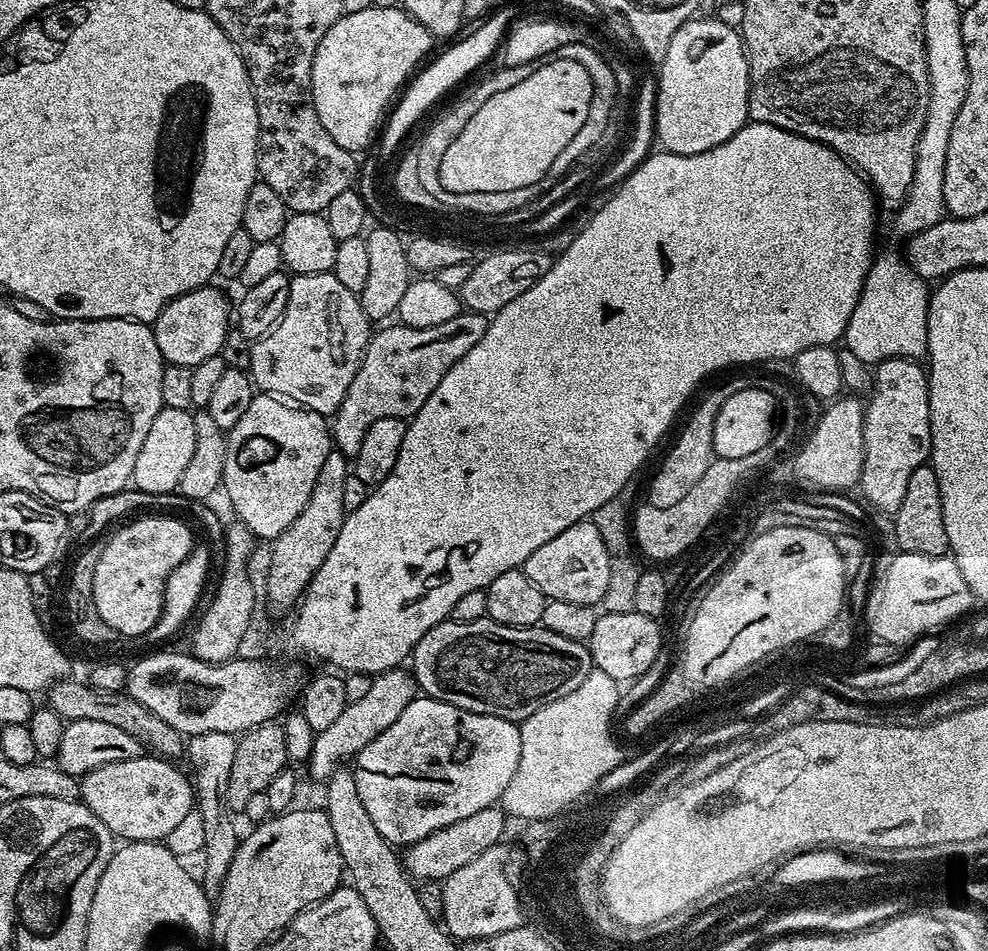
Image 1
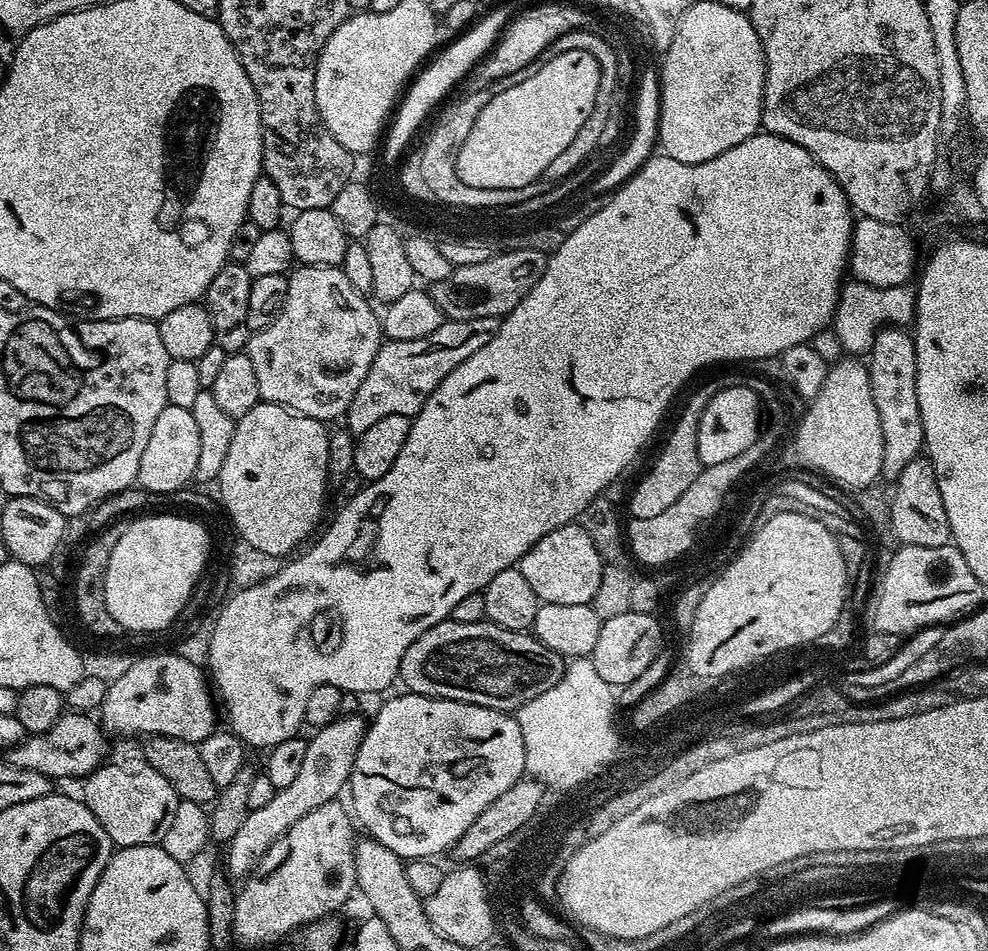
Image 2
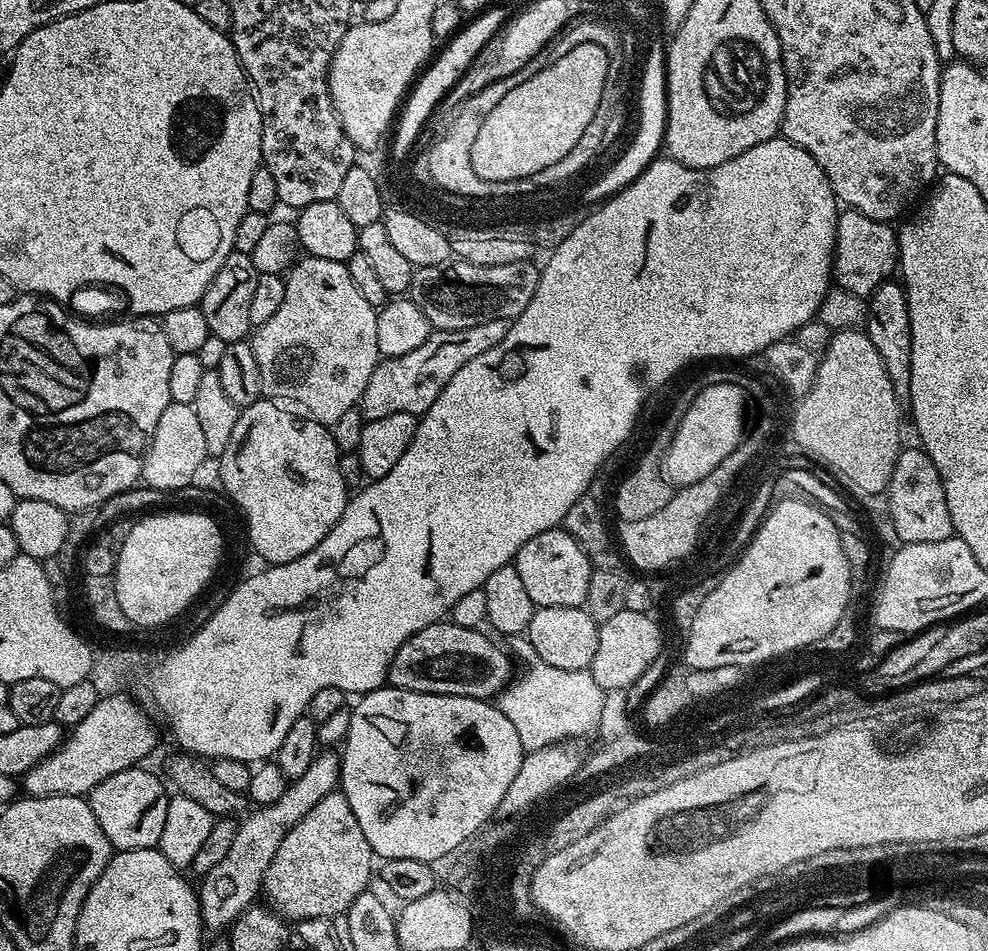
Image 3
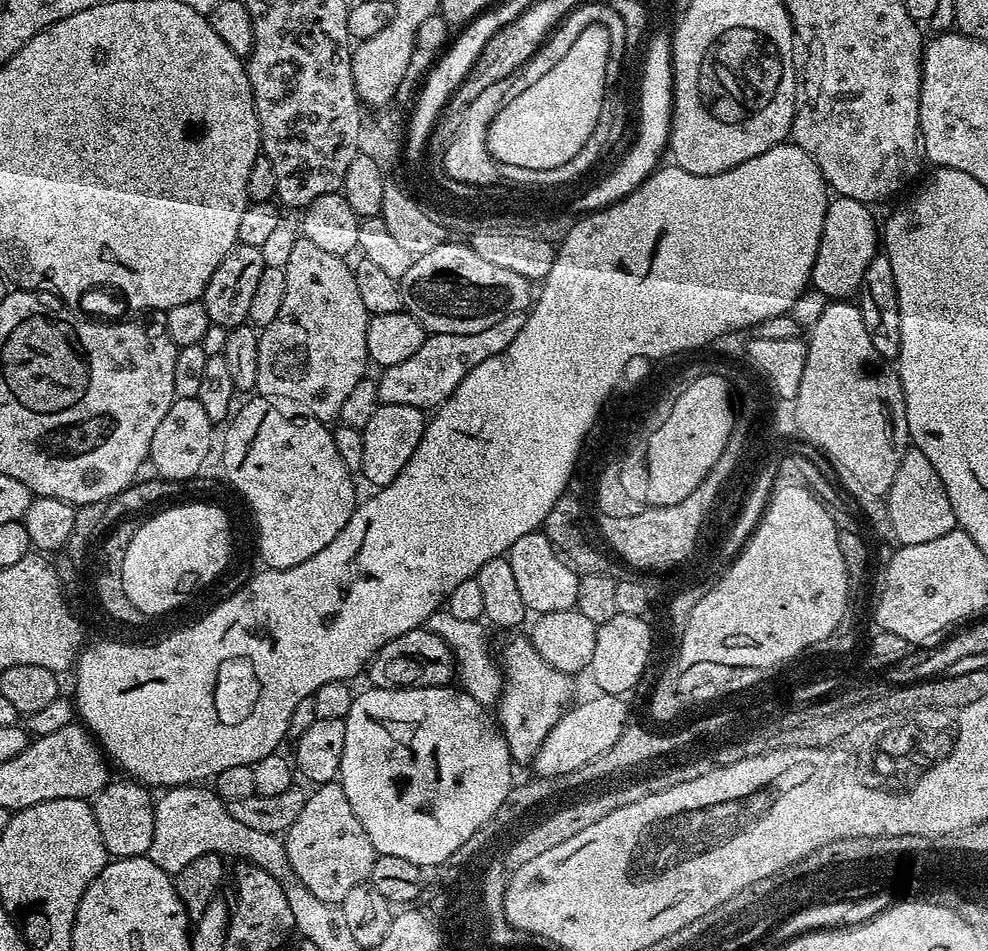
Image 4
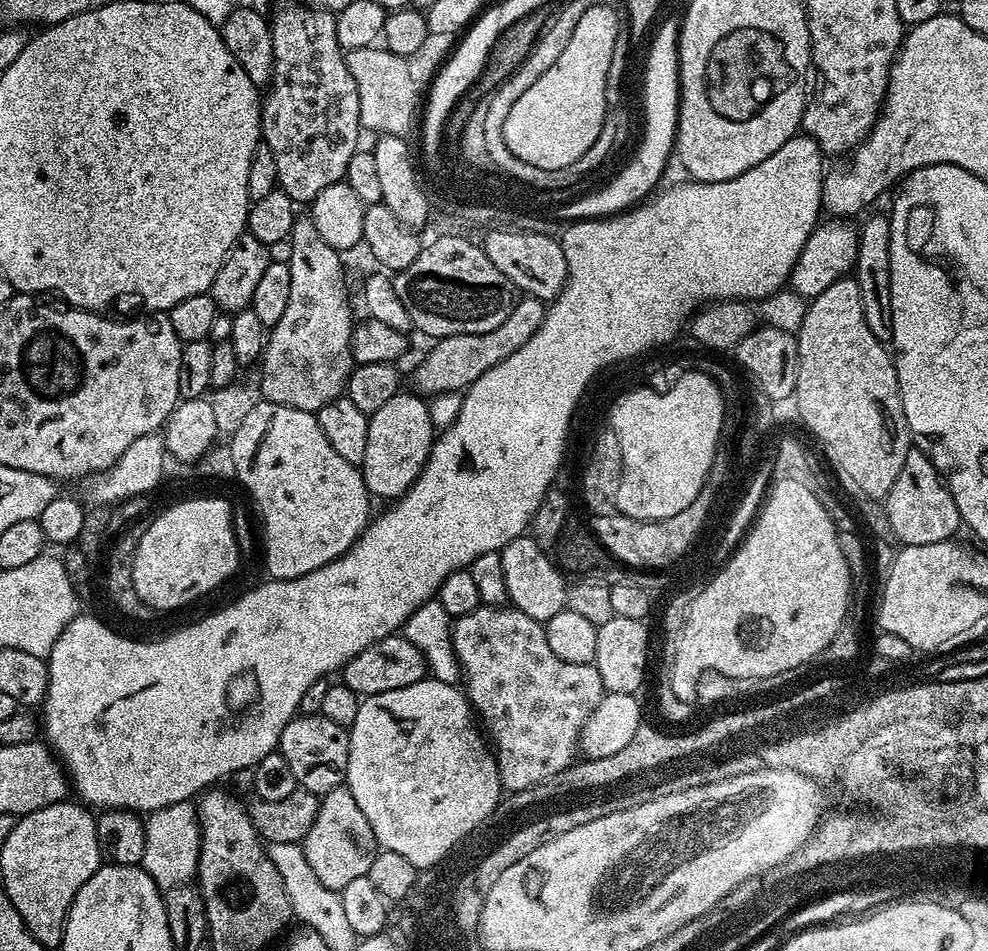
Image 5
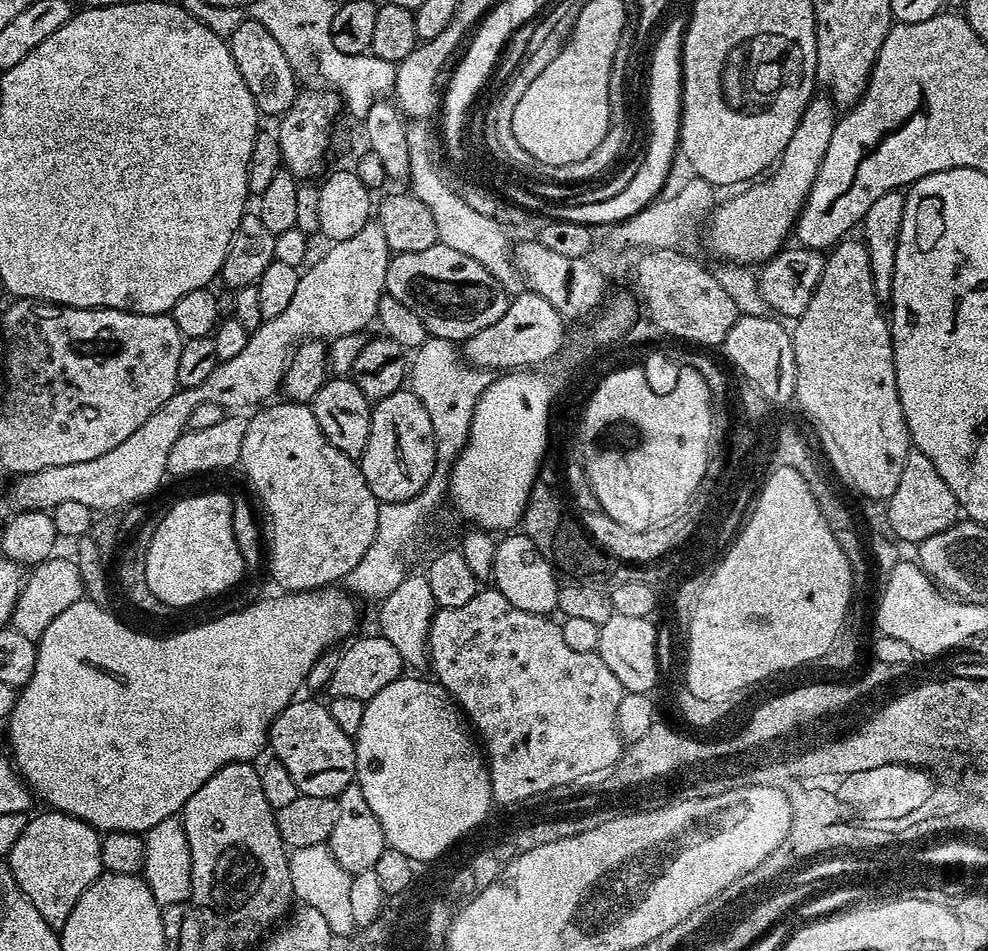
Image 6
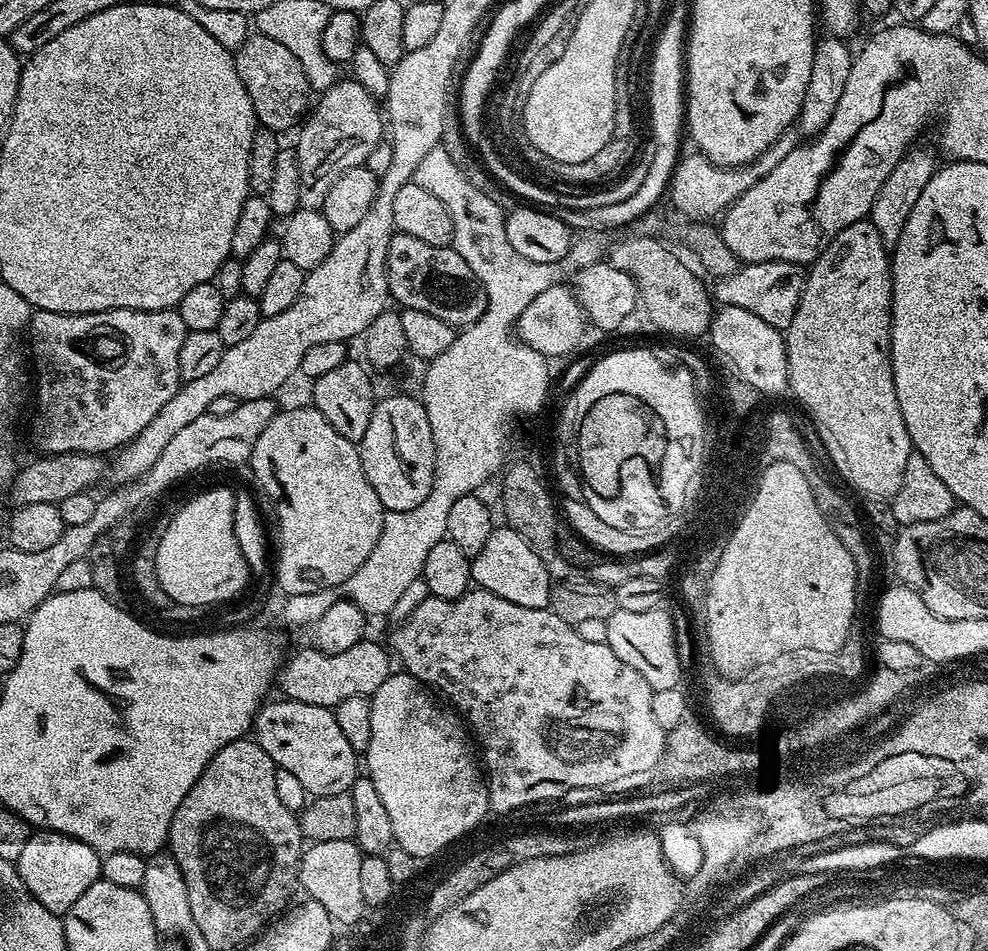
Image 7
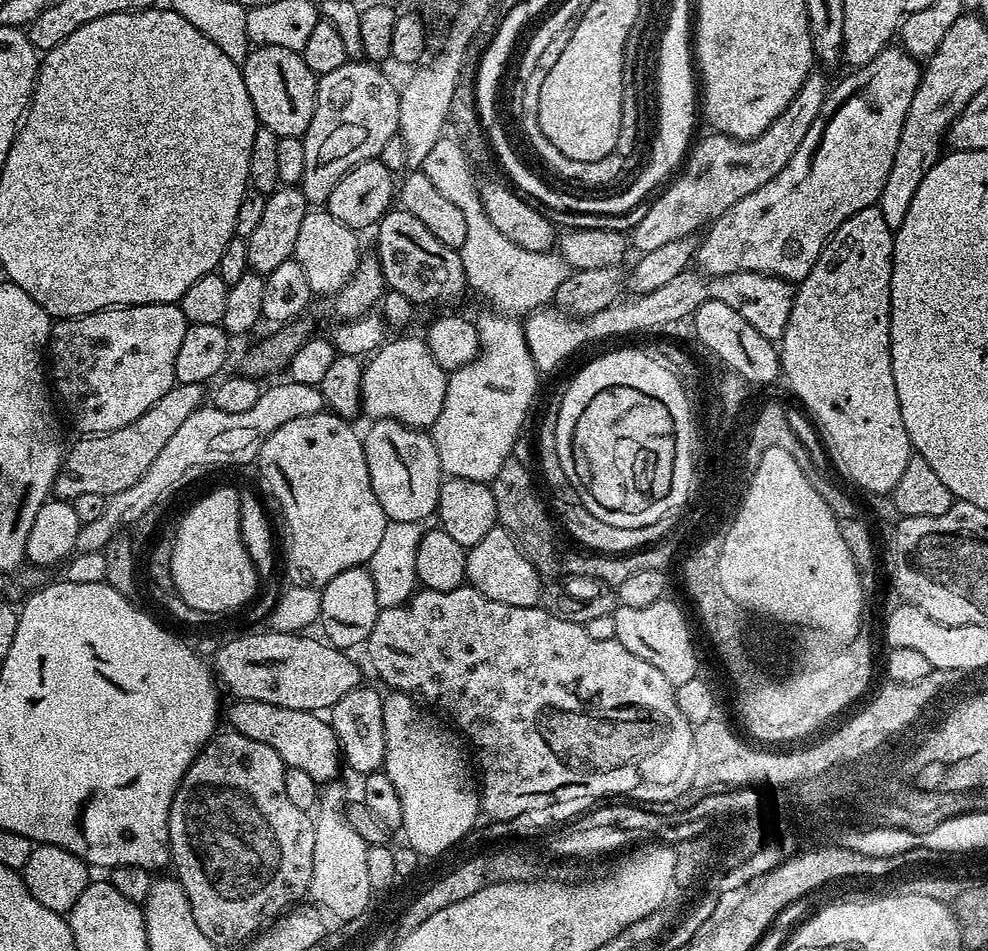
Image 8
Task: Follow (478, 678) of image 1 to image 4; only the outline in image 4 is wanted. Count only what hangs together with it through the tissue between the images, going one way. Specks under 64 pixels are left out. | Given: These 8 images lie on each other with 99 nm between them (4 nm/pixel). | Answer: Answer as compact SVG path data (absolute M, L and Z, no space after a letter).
M421 626L386 642L366 665L368 684L373 688L422 688L451 685L457 675L456 657L438 634Z

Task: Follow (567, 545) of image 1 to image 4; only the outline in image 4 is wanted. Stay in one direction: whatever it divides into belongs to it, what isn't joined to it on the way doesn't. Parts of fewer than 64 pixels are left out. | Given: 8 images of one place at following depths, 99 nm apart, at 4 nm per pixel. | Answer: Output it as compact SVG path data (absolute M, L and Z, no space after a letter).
M537 530L530 534L522 534L514 546L506 553L510 562L510 571L522 594L522 602L526 602L529 613L543 614L554 610L570 610L576 607L580 576L575 568L556 551L543 531Z

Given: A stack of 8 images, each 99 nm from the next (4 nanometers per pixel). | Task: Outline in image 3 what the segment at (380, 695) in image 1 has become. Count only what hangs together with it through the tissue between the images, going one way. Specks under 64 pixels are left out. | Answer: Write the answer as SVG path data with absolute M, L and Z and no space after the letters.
M317 751L306 769L306 774L291 781L282 798L278 798L278 802L257 807L257 812L249 811L237 823L234 842L226 853L226 858L222 858L222 862L218 862L218 866L214 866L214 870L205 874L198 884L200 918L204 921L205 933L227 933L232 923L246 909L257 903L266 878L266 870L270 870L270 862L274 862L274 854L282 838L286 838L292 827L302 822L302 818L306 818L306 814L310 814L310 810L314 810L314 806L318 806L318 802L322 802L326 794L337 791L341 783L340 773L341 757L335 751Z

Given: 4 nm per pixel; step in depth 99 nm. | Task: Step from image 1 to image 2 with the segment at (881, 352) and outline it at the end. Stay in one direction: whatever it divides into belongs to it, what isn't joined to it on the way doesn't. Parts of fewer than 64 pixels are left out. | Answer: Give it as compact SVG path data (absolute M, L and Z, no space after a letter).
M853 279L841 287L840 300L836 303L834 329L845 353L860 358L871 353L872 344L881 328L911 325L915 311L916 297L911 287L879 288Z

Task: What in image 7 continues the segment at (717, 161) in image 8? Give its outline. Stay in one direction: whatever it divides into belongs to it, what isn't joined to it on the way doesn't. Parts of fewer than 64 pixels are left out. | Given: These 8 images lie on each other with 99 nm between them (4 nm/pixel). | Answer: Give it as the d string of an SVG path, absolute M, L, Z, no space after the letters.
M792 130L782 133L757 160L737 168L720 168L699 154L685 155L677 163L676 172L670 183L673 210L681 212L688 222L704 222L712 218L708 216L719 217L739 196L746 194L750 186L754 186L763 176L770 174L770 170L774 170L774 166L778 166L778 162L782 162L782 158L786 158L790 150L798 147L798 139L796 140L795 135L797 136L797 133Z

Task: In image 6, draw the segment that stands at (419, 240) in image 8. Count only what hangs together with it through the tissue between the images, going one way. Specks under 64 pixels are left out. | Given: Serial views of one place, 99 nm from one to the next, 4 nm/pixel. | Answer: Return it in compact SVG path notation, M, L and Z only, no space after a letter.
M439 242L430 246L430 250L395 253L386 266L384 287L387 295L398 298L398 302L410 306L410 310L414 310L414 314L422 318L429 337L437 336L453 342L468 340L474 334L478 334L478 330L486 330L486 326L498 322L498 318L506 314L510 299L509 289L499 284L494 274L490 274L490 270L482 266L482 262L474 262L474 258L469 258L458 250L450 250L450 246Z

